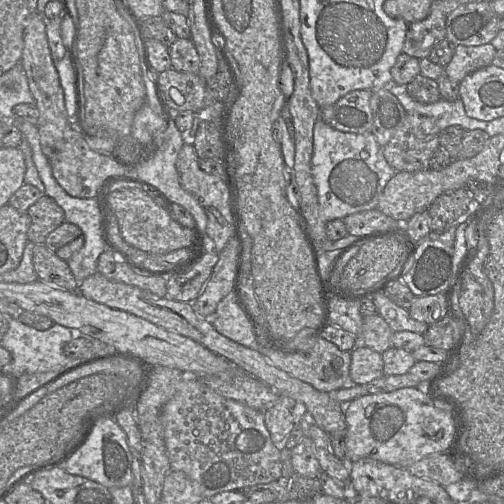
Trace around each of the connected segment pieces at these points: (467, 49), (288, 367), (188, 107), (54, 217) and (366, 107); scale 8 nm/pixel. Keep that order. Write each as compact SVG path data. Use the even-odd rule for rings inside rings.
M491 43L479 46L457 45L453 58L445 66L447 76L460 83L468 74L492 64L496 53Z
M320 335L317 336L311 348L301 353L282 353L266 348L262 343L259 344L258 351L277 368L321 391L336 391L352 381L350 378L351 352L340 350L335 344L327 341Z
M171 67L157 73L157 83L172 112L197 113L205 109L207 85L198 73L181 72Z
M42 195L27 213L31 219L27 231L28 241L44 244L46 237L65 221L64 210L49 196Z
M353 90L334 104L320 107L320 118L326 124L342 132L372 132L371 97L370 90Z

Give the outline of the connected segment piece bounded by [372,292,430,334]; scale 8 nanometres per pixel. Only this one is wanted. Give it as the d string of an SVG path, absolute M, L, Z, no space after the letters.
M384 292L375 294L372 301L378 308L378 314L385 319L393 332L412 331L424 334L430 326L425 322L413 319L407 309L395 304Z

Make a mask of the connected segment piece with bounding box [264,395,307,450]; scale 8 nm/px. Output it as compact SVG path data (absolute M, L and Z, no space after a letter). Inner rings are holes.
M281 395L278 402L264 412L265 425L272 442L279 449L286 447L286 441L293 429L300 428L300 423L307 413L305 404L289 396Z

